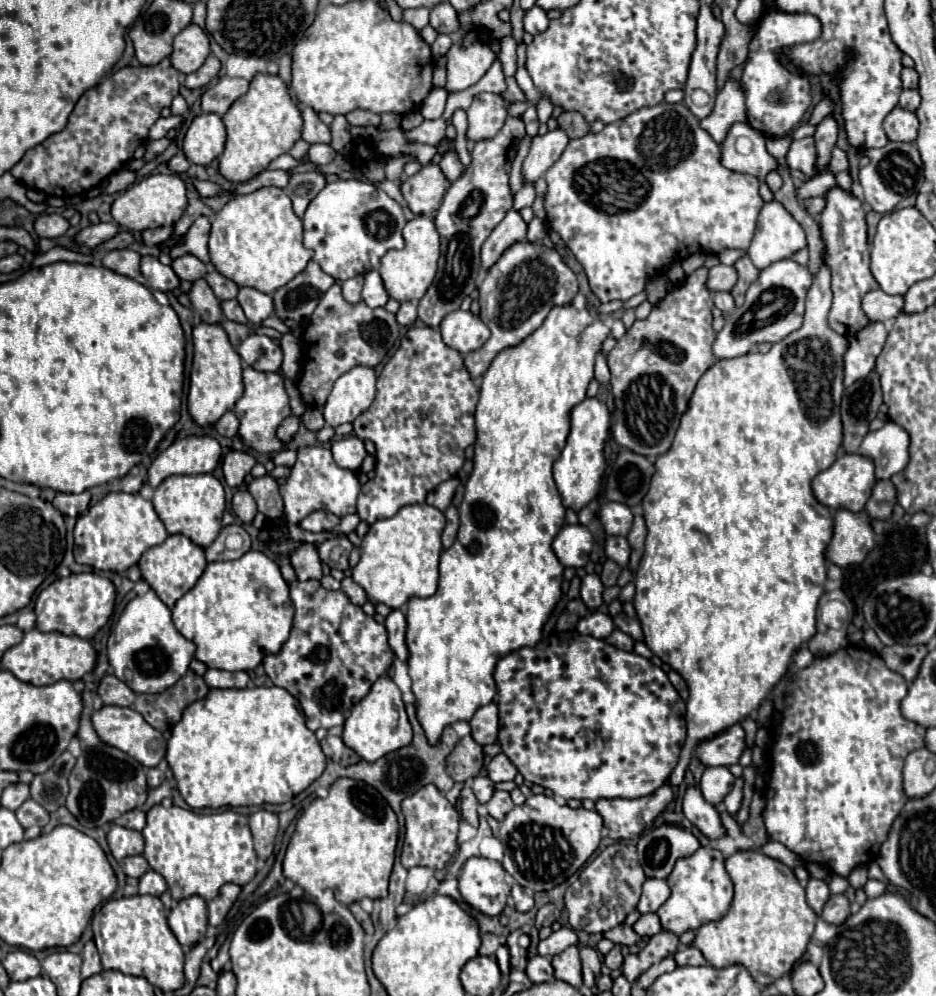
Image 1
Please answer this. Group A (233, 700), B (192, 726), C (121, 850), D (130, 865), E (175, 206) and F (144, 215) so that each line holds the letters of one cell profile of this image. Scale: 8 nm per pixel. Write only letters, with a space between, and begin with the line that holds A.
A B
C
D
E F

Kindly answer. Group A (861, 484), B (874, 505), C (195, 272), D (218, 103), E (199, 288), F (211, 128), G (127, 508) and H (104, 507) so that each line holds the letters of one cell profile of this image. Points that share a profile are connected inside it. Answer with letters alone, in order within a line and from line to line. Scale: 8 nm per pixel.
A
B
C
D
E
F
G H

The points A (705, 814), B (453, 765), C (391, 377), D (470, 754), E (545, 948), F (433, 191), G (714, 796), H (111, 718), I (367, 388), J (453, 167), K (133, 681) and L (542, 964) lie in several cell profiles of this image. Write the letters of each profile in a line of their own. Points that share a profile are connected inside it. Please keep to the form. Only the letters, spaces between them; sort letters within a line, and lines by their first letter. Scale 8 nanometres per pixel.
A
B D
C
E
F
G
H
I
J
K
L

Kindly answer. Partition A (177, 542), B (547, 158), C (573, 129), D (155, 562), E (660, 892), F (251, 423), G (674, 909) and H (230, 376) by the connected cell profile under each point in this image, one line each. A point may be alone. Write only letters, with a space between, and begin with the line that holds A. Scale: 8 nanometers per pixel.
A D
B
C
E
F
G
H

